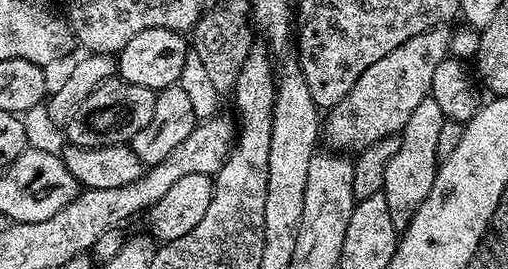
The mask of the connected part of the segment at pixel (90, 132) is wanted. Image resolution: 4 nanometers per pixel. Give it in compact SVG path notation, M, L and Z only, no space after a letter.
M118 76L103 82L97 88L93 88L93 92L89 92L89 96L85 96L85 100L81 103L81 108L77 108L77 112L73 112L73 116L65 127L65 133L67 133L66 141L70 145L84 146L85 148L122 146L130 143L131 138L137 136L137 132L141 132L141 128L145 128L145 124L149 124L149 120L153 116L155 95L156 91L149 88L141 88L141 84L129 84Z

